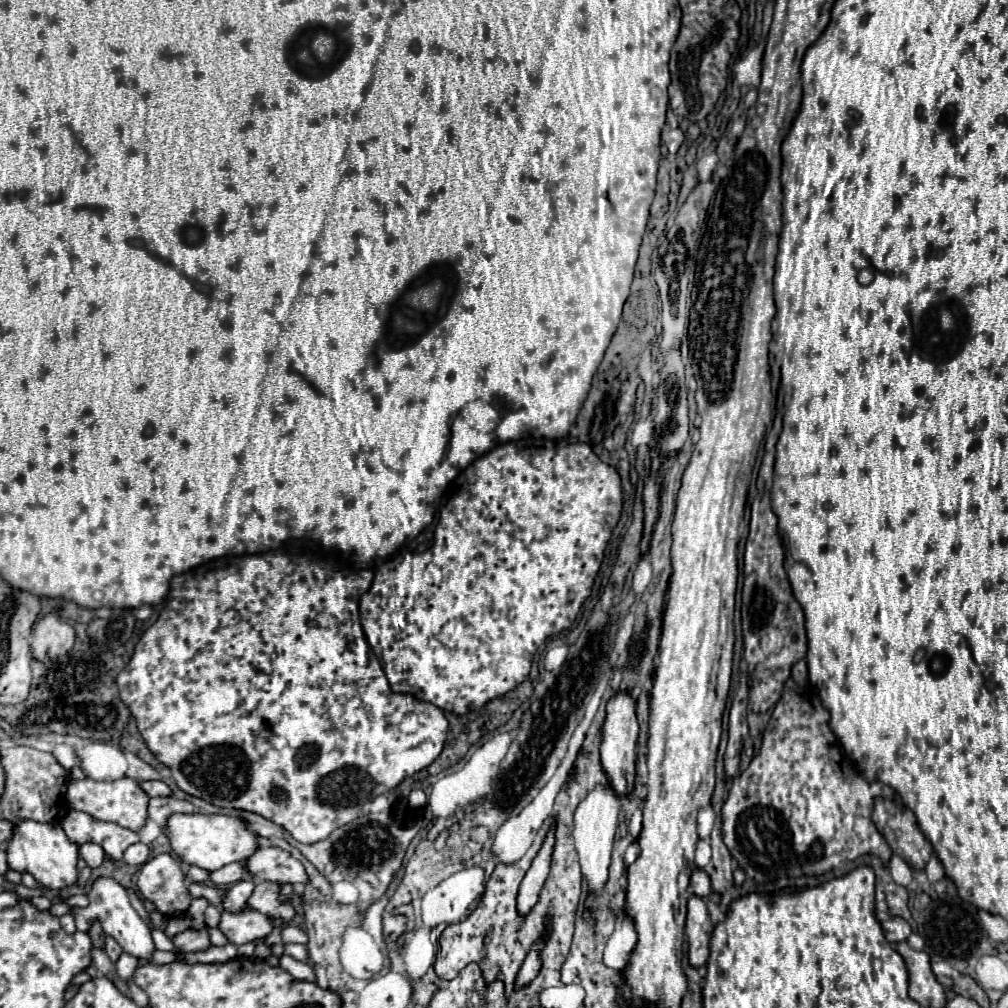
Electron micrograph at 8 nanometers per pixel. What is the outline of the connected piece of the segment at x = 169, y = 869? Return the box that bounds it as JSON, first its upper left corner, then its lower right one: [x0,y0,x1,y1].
[138,854,192,916]

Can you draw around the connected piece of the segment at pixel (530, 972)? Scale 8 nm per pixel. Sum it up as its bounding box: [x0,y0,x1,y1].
[516,940,542,988]

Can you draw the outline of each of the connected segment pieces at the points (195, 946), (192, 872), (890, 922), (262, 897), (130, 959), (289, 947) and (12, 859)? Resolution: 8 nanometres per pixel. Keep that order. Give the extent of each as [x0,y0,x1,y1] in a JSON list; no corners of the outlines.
[[172,926,212,954],[186,866,210,884],[882,916,912,944],[248,882,296,922],[116,952,138,982],[284,944,308,962],[8,820,78,890]]

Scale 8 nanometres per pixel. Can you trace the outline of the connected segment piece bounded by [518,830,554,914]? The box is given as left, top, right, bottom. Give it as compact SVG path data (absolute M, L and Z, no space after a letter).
M554 830L548 832L538 856L534 858L530 870L526 872L526 876L520 884L520 892L518 892L518 910L520 910L520 914L528 914L532 910L532 906L538 902L538 894L540 894L540 890L544 886L544 880L550 872L552 848L554 848Z

